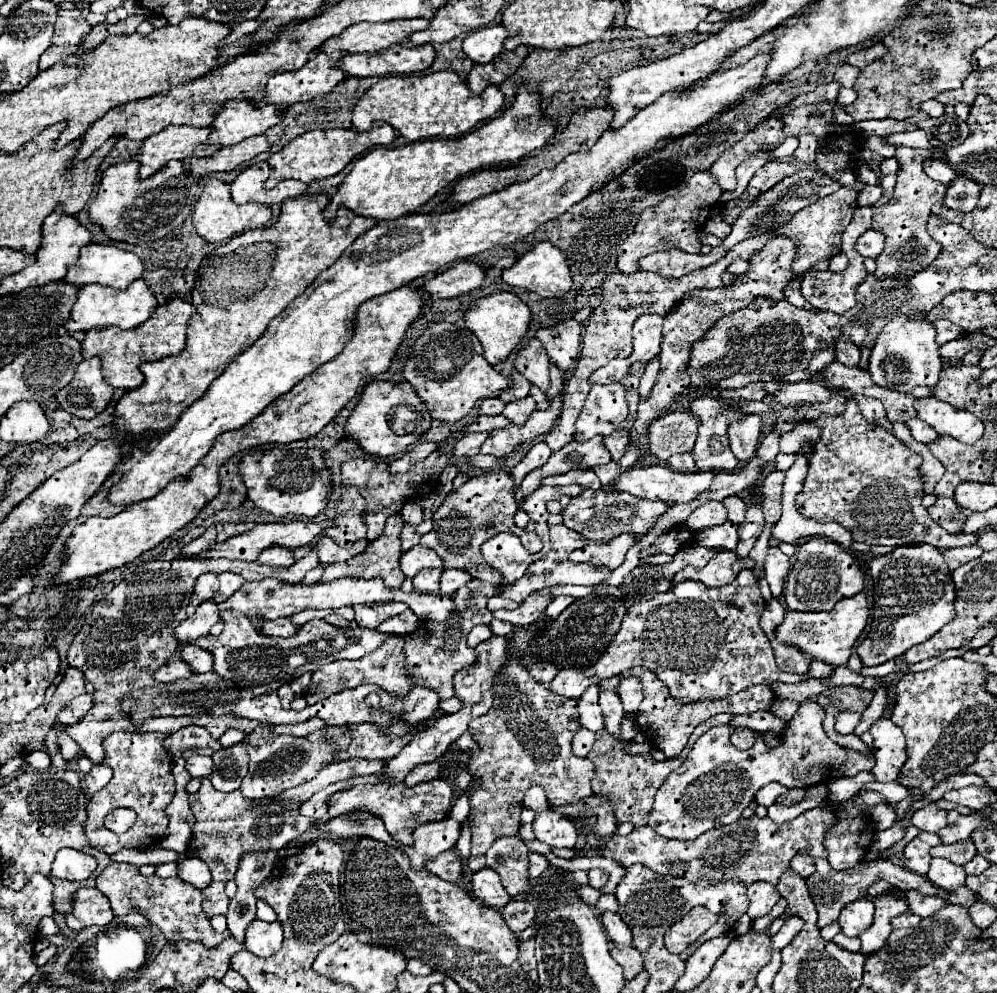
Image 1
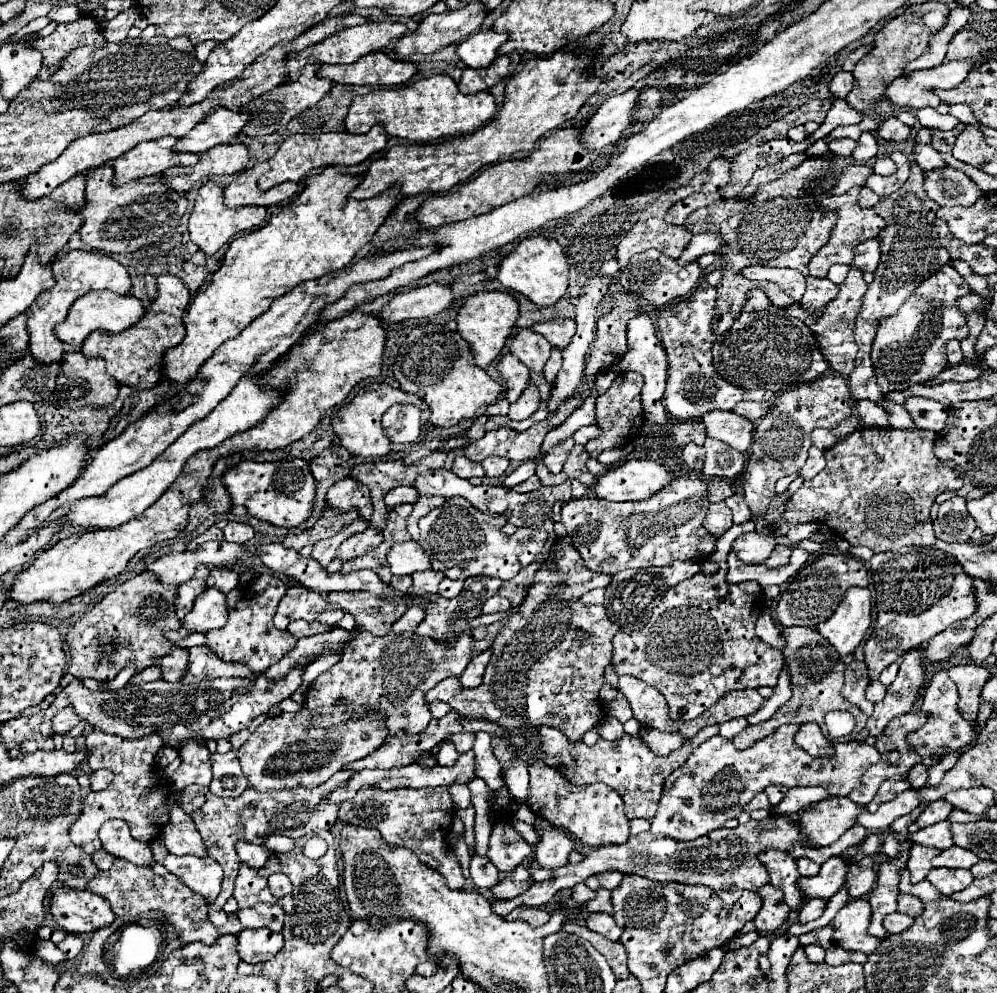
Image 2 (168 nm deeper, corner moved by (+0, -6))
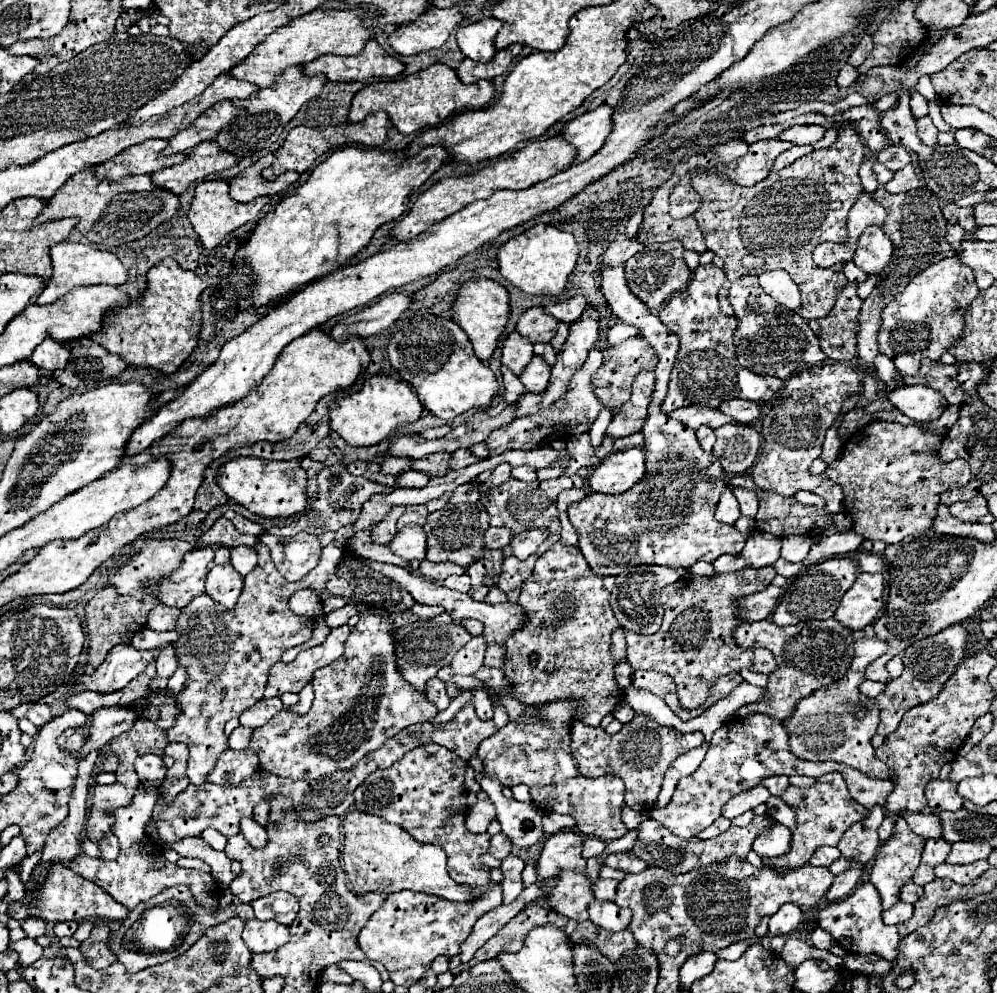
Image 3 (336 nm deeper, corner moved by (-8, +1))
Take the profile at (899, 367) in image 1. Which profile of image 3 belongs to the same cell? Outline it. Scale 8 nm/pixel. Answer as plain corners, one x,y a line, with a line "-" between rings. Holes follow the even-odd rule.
958,256
944,258
942,262
928,266
882,310
882,326
876,334
880,352
894,362
898,374
902,376
916,374
922,358
940,360
940,356
962,338
966,310
976,296
978,288
974,274

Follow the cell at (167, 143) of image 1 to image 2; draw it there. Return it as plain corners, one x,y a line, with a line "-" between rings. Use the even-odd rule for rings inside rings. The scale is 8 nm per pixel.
162,137
156,141
138,143
132,151
120,155
112,161
114,169
114,185
124,185
134,179
142,179
148,175
160,175
168,167
178,165
194,165
198,155
194,153
174,153
172,147
178,139
176,137

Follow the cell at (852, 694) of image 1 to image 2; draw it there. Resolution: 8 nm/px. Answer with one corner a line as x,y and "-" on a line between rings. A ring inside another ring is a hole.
786,627
782,631
782,637
786,641
786,647
784,647
784,665
788,665
788,669
790,669
792,697
788,699
788,705
782,705
768,721
760,723
760,725
746,725
734,737
734,745
738,749
746,749
752,743
772,735
784,723
816,721
822,729
826,729
824,715
830,713
830,711
850,711
854,715
856,727
854,727
854,731
850,733
848,739
856,739
860,729
864,729
868,717
856,705
848,703
840,695
840,689
844,685
844,667
846,665
842,663
842,659
836,653
836,649
832,649
832,645
828,645
828,641
824,641
824,637
820,637
820,633
816,633
816,629
812,629
812,627

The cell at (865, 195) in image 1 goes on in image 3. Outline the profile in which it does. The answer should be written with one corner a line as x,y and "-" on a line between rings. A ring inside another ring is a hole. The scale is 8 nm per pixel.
862,164
860,166
860,180
862,180
862,186
864,186
864,190
868,192
868,194
872,194
872,192
876,192
878,190
878,180
876,180
876,174
872,172
872,166
870,164

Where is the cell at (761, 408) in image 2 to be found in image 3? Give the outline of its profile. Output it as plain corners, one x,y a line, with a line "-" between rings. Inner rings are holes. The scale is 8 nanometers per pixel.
732,400
720,406
724,414
730,414
732,418
736,418
742,424
754,422
762,414
762,408
764,408
764,402
752,402
752,400

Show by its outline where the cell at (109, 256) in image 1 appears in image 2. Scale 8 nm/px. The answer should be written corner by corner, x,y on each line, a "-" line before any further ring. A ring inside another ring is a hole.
64,251
64,253
58,253
56,259
52,261
52,271
54,271
56,285
48,291
42,291
36,297
36,301
28,309
28,321
26,321
26,329
28,329
28,335
30,335
28,351
34,357
34,361
42,363
42,365
62,361
64,343
56,339
52,329
54,329
56,323
62,323
66,319
70,305
78,297
86,295
88,291
96,291
96,289
106,289
106,291
114,291
118,295
126,295
132,287
128,271
118,261
114,261
112,257
106,257
102,253
94,253
94,251

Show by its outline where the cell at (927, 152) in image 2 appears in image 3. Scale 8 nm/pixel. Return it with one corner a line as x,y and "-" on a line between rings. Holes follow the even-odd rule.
930,116
918,120
918,136
926,146
938,146
938,128
932,124

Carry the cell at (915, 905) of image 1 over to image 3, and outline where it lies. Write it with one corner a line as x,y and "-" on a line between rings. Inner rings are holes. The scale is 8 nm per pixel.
908,882
900,890
900,900
906,902
906,904
916,904
922,898
922,894
924,894
922,886
916,886
914,882

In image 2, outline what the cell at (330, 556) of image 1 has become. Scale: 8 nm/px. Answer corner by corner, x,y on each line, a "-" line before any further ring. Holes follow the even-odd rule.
366,529
364,533
358,533
358,535
352,535
350,539
346,539
346,541
338,547
336,557
342,559
342,561
360,557
360,555
368,553
370,549
378,547
382,541
384,541
382,533
376,533
376,529

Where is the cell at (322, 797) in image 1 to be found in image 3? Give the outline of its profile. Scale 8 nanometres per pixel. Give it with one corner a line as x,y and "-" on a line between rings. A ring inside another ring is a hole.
550,702
538,710
552,726
514,726
508,722
480,744
478,758
482,760
482,774
498,778
502,786
528,784
532,800
540,810
576,818
578,830
586,836
596,836
604,842
622,838
628,832
622,822
624,782
616,776
584,778
578,774
574,758
568,754
568,722
574,720
568,714
568,706
564,702

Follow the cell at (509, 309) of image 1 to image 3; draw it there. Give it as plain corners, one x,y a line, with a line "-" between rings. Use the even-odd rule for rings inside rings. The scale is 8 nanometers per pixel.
488,278
468,280
460,288
458,298
452,306
452,318
468,334
468,338
474,346
474,354
480,360
488,360
494,354
494,350
498,346
498,340
504,334
506,324
510,320
510,294
502,284
498,284
494,280
488,280

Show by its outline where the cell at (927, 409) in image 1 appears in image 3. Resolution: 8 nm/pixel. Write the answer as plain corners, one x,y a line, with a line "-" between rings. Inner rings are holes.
900,386
892,392
892,404
916,422
932,422
948,408
946,398
926,386

